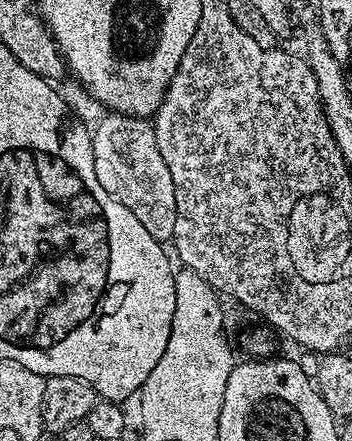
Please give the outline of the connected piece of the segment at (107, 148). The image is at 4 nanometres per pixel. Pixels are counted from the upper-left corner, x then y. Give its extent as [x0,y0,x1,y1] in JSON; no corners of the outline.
[91,113,177,240]

